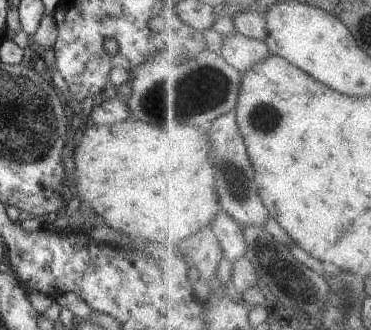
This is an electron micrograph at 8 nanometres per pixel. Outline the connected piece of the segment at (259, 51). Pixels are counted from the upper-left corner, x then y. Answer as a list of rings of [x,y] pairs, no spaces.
[[[241,31],[224,36],[224,43],[219,53],[241,72],[250,71],[257,63],[265,60],[271,53],[269,43],[258,38],[251,38]]]

